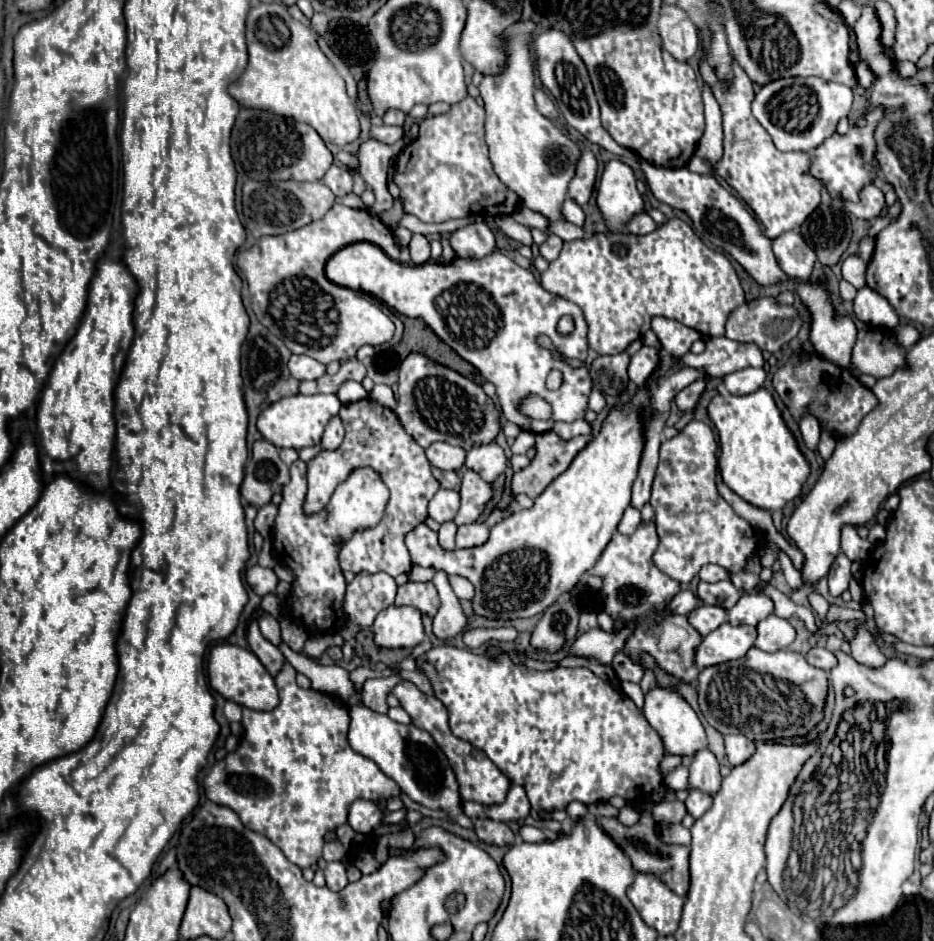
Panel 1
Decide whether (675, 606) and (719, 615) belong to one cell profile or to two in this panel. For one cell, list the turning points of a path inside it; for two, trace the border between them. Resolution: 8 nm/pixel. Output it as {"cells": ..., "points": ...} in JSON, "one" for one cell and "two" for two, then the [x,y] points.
{"cells":"two","points":[[686,617],[690,613],[693,613],[693,610],[696,610],[697,608],[700,608],[704,605]]}

